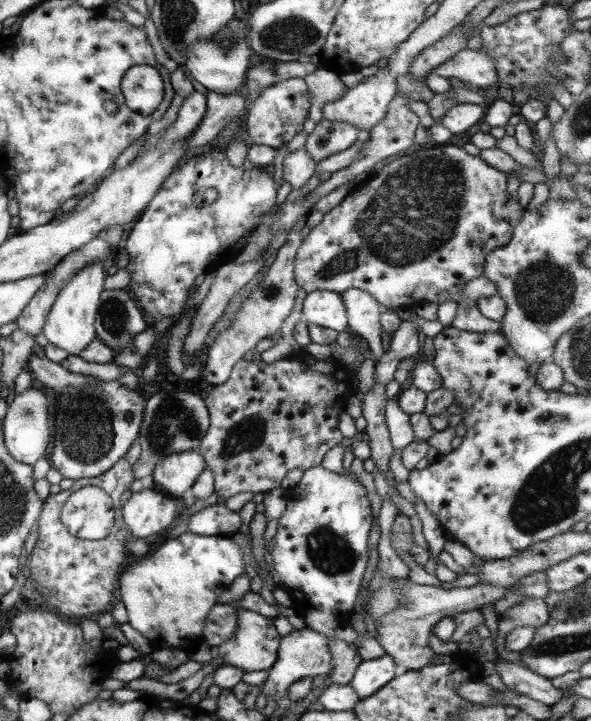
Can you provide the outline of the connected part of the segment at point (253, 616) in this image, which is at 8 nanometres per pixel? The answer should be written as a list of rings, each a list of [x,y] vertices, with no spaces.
[[[243,608],[235,610],[237,614],[237,629],[231,640],[214,649],[215,657],[221,658],[221,665],[239,668],[243,673],[253,671],[269,671],[275,664],[280,637],[273,627],[272,619],[264,618],[255,612]]]

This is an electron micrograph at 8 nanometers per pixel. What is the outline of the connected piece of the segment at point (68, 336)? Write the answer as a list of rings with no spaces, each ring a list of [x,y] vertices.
[[[102,262],[85,264],[83,268],[72,274],[63,288],[59,289],[42,328],[43,336],[49,344],[65,350],[69,355],[77,355],[93,338],[96,338],[94,319],[100,301],[99,297],[104,289],[105,277]]]

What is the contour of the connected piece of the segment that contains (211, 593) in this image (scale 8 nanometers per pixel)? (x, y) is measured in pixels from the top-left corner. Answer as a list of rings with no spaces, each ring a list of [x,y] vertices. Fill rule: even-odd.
[[[190,532],[181,533],[174,539],[165,540],[155,552],[149,556],[131,557],[126,560],[125,568],[120,572],[119,592],[117,597],[127,611],[127,624],[139,634],[147,638],[159,640],[165,646],[175,646],[175,650],[183,648],[183,644],[203,643],[201,630],[207,612],[216,604],[215,599],[227,590],[237,576],[244,573],[242,555],[230,536],[197,536]]]

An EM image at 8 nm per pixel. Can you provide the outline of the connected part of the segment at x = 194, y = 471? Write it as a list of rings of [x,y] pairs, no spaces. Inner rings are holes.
[[[193,449],[164,455],[154,464],[151,473],[153,486],[161,486],[167,494],[180,497],[205,465],[203,457]]]

